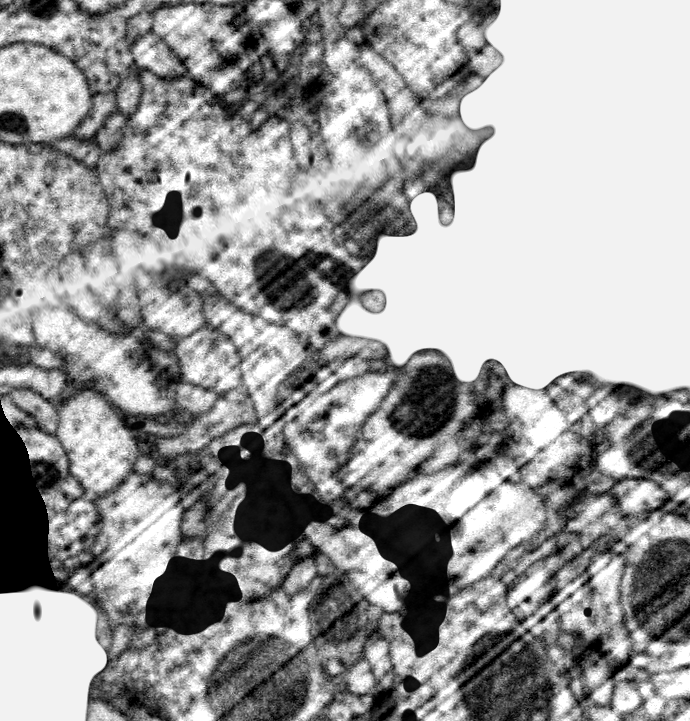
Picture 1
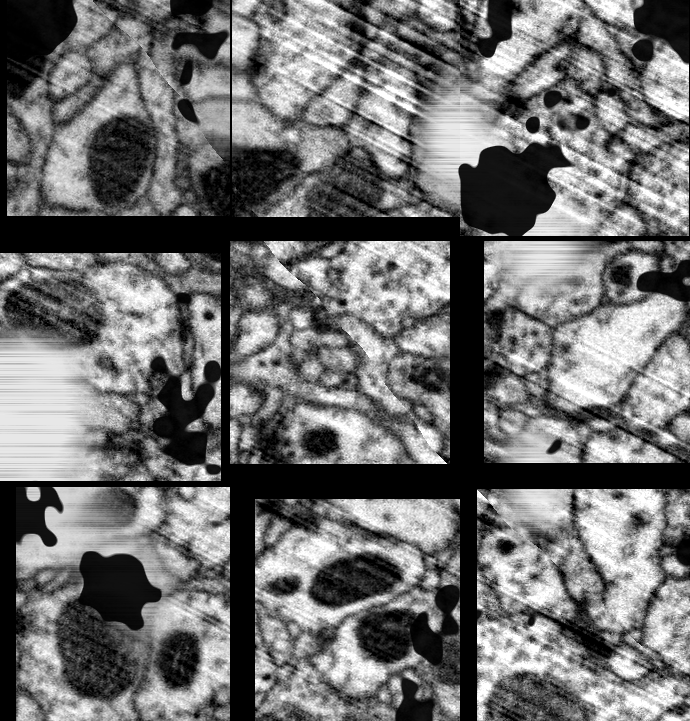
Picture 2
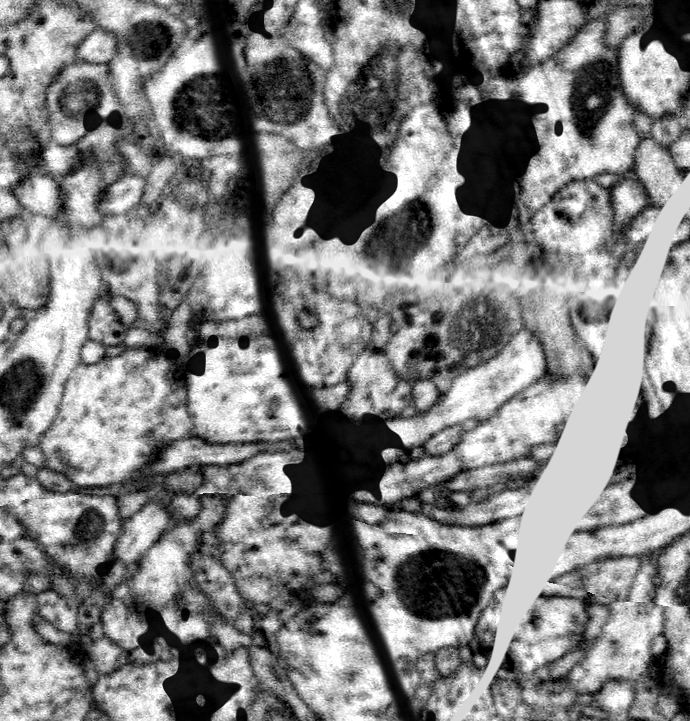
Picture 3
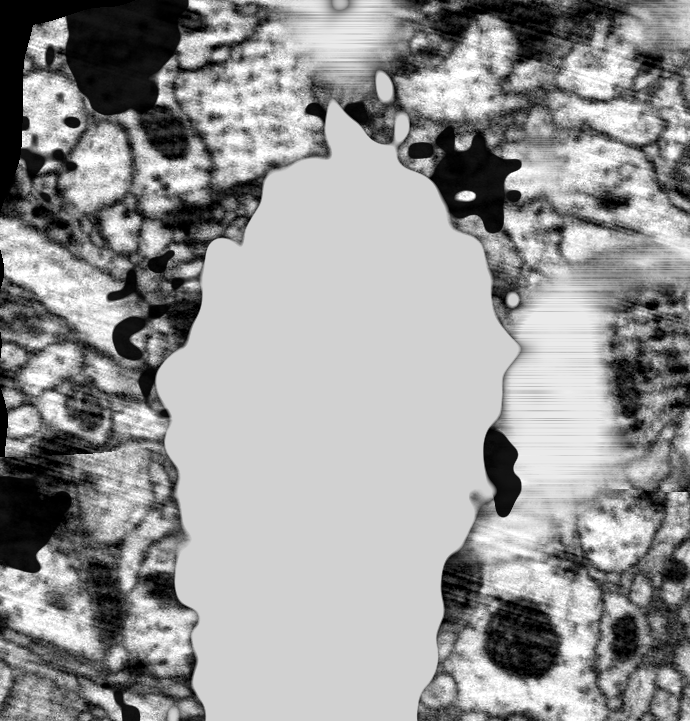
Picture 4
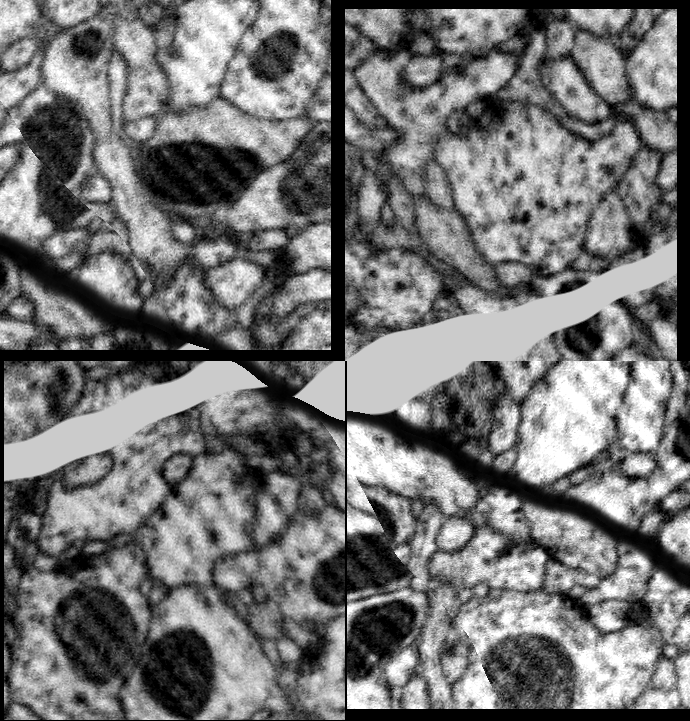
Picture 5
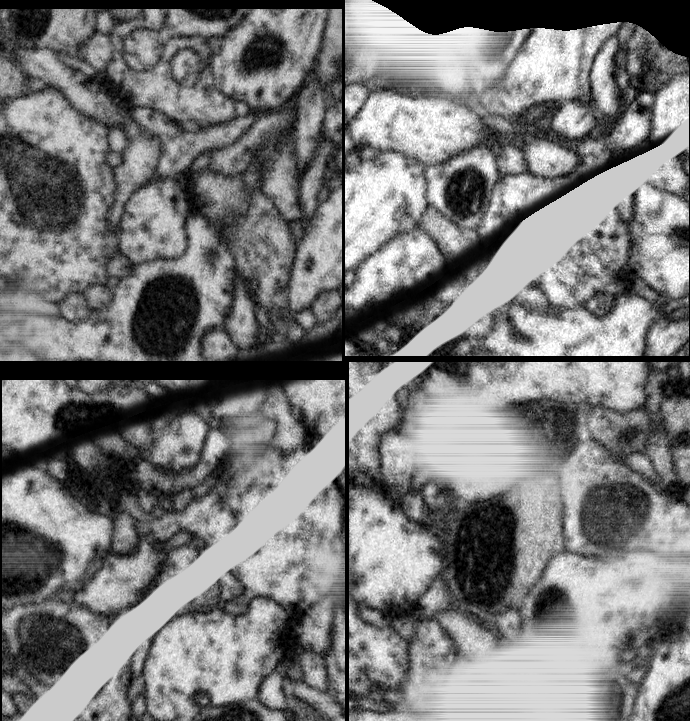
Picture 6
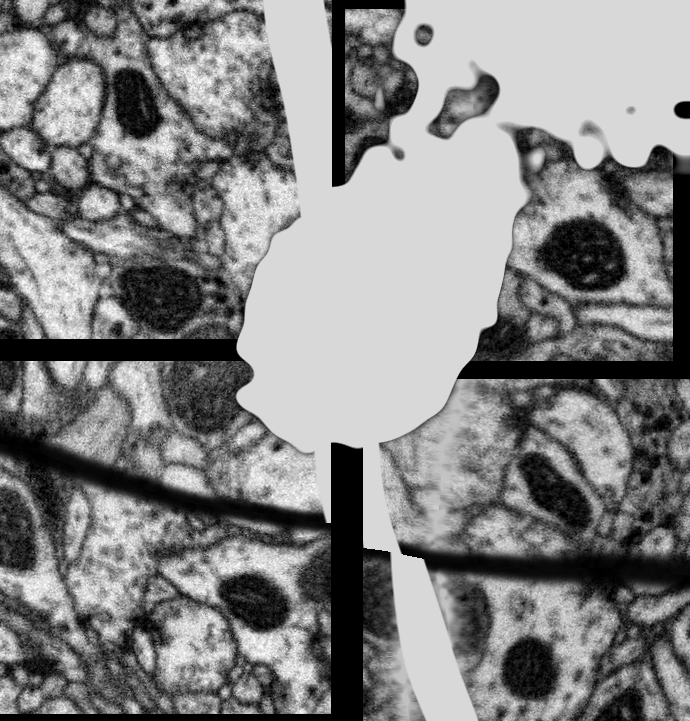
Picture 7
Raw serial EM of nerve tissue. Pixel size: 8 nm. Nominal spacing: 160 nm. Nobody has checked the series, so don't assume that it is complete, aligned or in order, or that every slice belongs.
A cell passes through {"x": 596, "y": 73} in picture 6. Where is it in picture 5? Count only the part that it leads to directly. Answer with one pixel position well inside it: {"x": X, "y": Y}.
{"x": 656, "y": 131}

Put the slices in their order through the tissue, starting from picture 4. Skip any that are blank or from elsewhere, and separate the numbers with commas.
4, 7, 3, 6, 5, 2, 1

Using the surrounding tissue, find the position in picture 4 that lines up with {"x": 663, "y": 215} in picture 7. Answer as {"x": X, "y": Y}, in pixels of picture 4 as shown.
{"x": 663, "y": 142}

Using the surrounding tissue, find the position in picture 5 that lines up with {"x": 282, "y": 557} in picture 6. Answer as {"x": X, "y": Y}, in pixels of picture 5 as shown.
{"x": 245, "y": 407}

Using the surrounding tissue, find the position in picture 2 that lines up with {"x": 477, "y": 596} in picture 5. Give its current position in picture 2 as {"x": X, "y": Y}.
{"x": 494, "y": 637}

